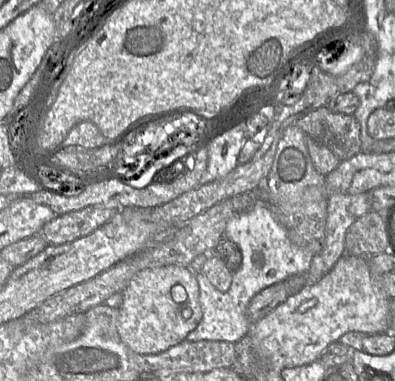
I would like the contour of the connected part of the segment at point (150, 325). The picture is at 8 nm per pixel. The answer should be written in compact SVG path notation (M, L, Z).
M168 265L137 273L122 290L117 330L121 341L140 355L162 353L186 340L203 317L199 285L189 267Z

